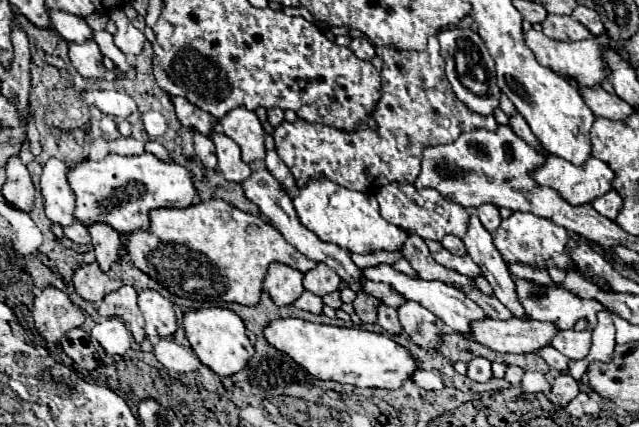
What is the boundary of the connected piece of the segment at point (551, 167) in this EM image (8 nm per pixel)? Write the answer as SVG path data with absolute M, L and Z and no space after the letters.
M547 156L547 162L541 168L537 168L531 176L535 178L537 184L551 186L553 190L557 190L573 206L593 202L595 198L607 194L609 190L613 190L611 182L615 180L615 172L605 162L599 162L597 158L587 160L583 166L573 166L571 162L567 162L563 158L557 158L557 156Z

